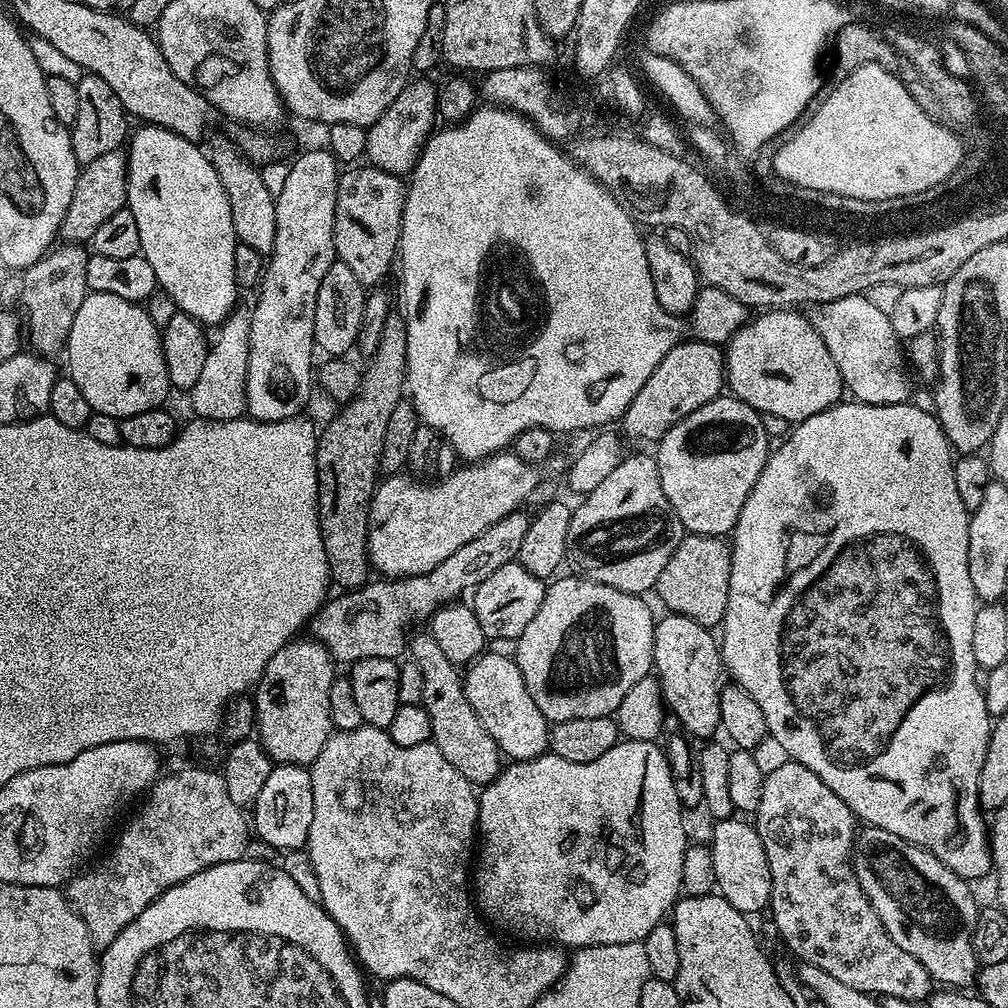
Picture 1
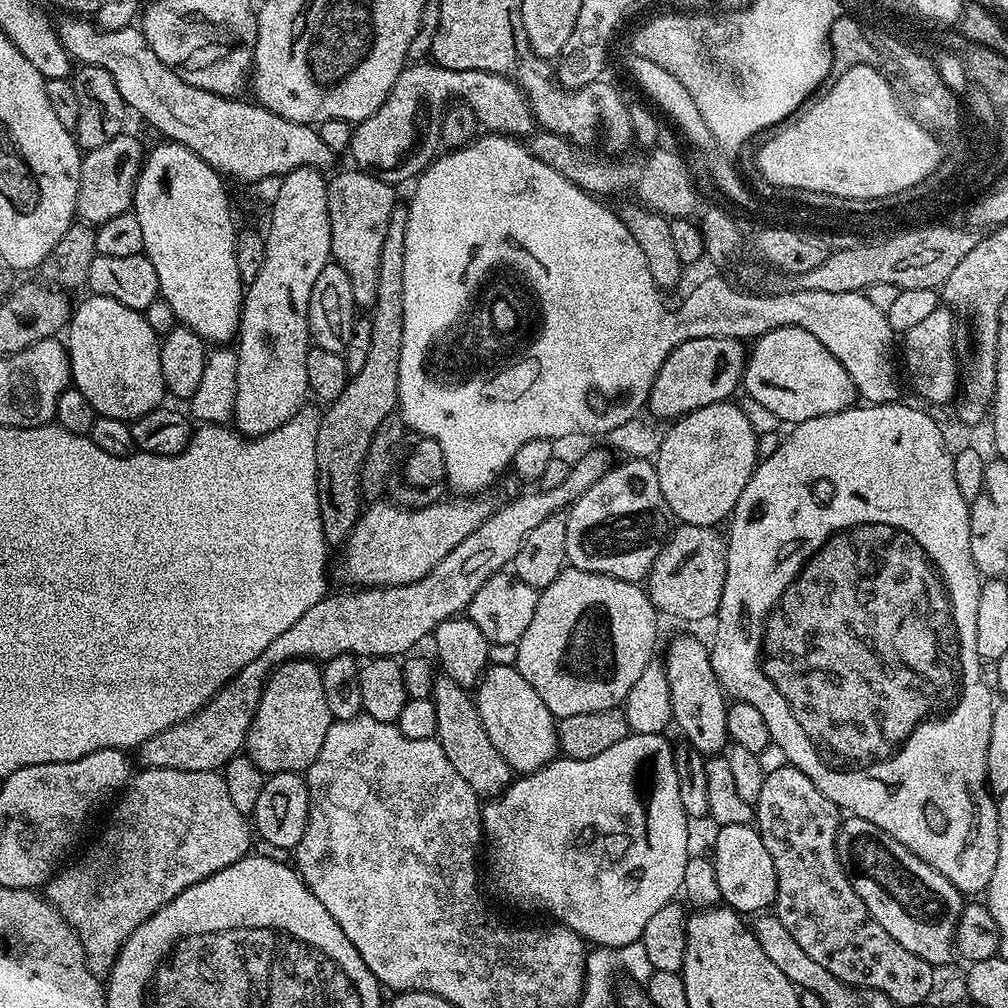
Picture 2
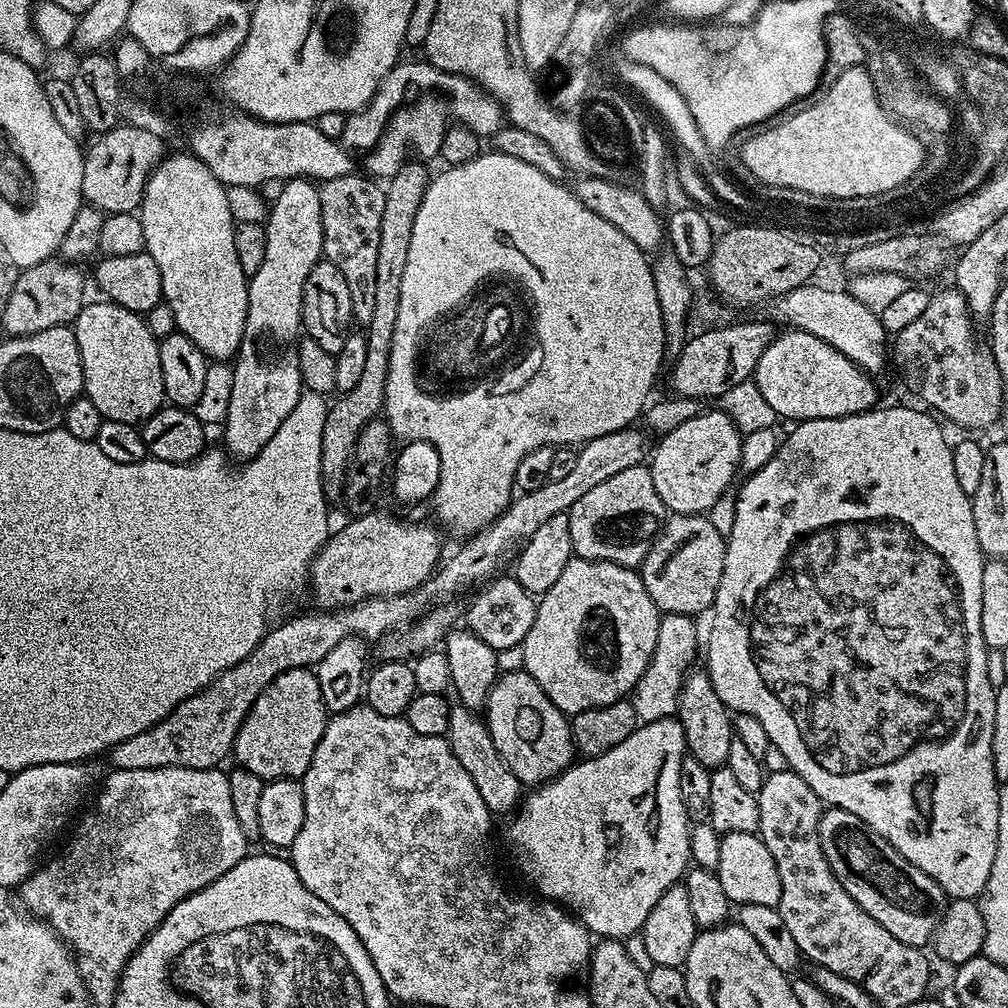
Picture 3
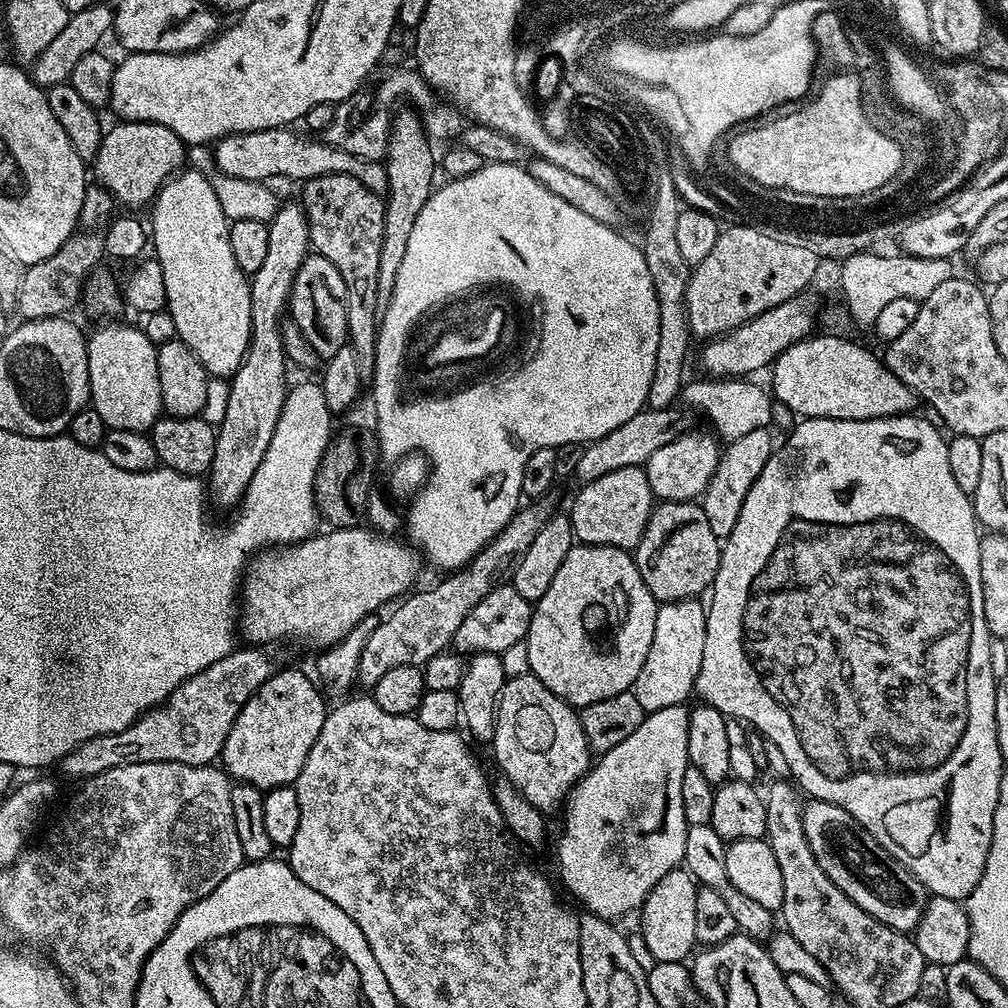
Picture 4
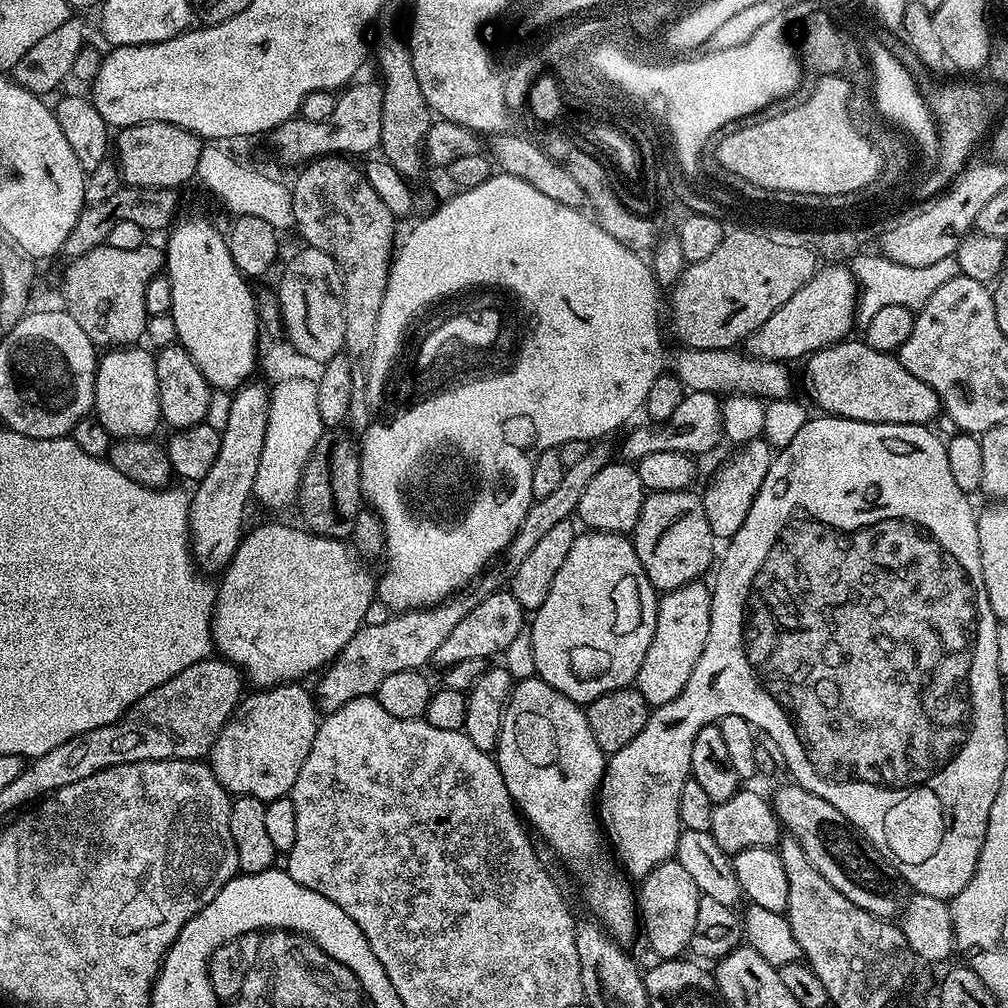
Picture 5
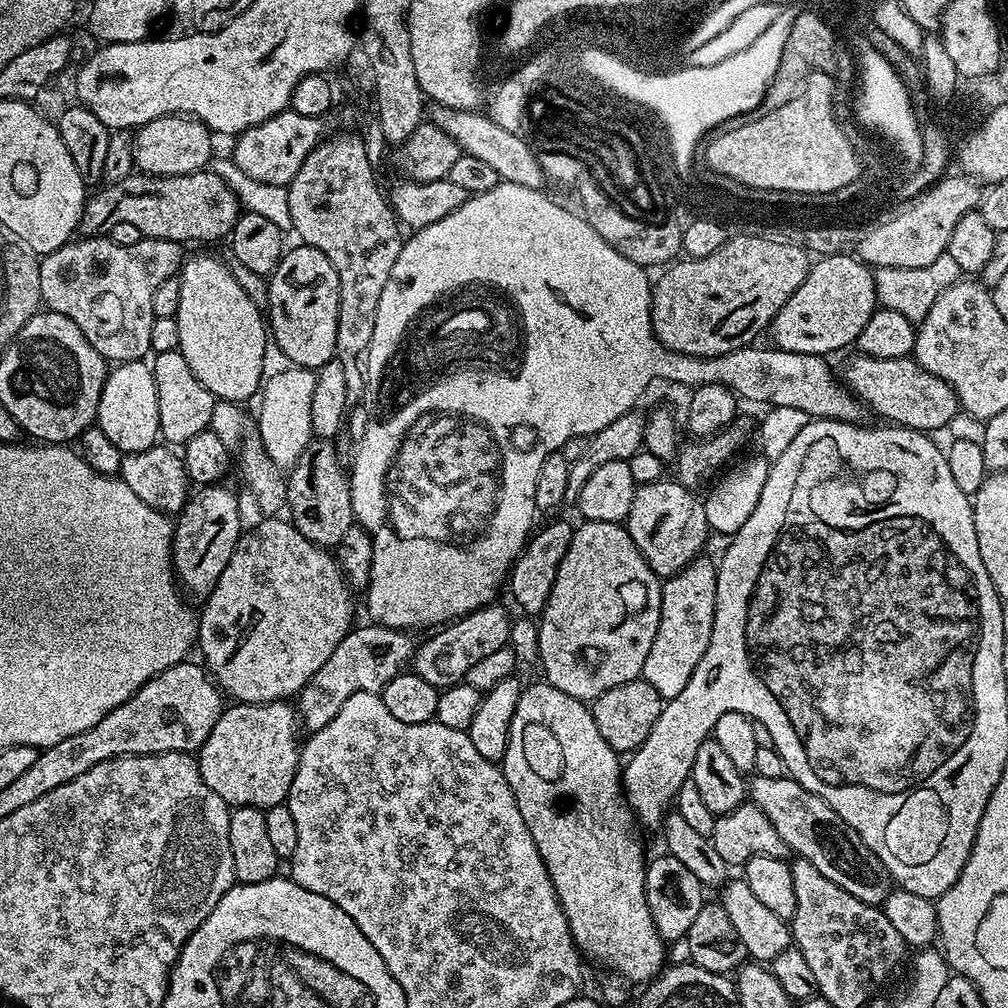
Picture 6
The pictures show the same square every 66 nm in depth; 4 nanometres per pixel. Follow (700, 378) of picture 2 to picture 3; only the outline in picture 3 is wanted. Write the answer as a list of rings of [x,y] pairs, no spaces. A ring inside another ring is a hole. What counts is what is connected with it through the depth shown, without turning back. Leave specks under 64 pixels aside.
[[[767,319],[746,324],[727,323],[721,327],[705,327],[697,336],[689,335],[684,349],[678,354],[672,367],[672,388],[677,397],[696,399],[701,402],[715,401],[732,386],[753,379],[758,358],[774,339],[773,325]]]

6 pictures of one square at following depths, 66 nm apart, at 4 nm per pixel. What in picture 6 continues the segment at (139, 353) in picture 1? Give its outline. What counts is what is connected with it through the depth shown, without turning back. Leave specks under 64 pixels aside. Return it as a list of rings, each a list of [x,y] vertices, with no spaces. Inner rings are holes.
[[[126,360],[109,371],[98,402],[96,424],[125,454],[157,447],[161,439],[158,426],[158,390],[152,377],[151,363],[144,360]]]

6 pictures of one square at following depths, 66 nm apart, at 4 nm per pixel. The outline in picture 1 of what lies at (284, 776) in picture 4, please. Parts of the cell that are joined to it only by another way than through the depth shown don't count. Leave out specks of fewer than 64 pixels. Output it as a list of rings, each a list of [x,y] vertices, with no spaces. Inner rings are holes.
[[[293,638],[276,651],[274,658],[266,662],[264,672],[254,685],[254,703],[256,705],[255,735],[266,754],[276,764],[299,764],[311,766],[322,754],[322,746],[326,746],[328,737],[334,731],[330,716],[330,688],[334,679],[332,667],[334,661],[328,653],[328,647],[315,638],[300,640]]]

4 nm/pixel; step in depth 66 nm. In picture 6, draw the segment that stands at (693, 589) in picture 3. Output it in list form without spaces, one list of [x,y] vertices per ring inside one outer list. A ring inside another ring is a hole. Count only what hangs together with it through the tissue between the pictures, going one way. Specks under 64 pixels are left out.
[[[661,478],[658,482],[639,485],[634,502],[630,502],[626,527],[650,570],[661,578],[676,576],[687,564],[692,563],[699,553],[696,551],[710,537],[703,499],[675,478]]]

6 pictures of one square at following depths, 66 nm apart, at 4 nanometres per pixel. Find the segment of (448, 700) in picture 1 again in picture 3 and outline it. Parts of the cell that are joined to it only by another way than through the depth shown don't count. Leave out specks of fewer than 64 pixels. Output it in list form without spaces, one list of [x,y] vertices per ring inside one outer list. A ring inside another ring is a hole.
[[[453,705],[450,714],[450,726],[446,737],[452,748],[453,754],[462,763],[470,778],[478,789],[478,794],[486,804],[488,811],[494,816],[499,814],[511,815],[521,803],[522,785],[520,779],[513,774],[504,764],[504,760],[498,754],[498,748],[489,733],[487,723],[473,709]]]

